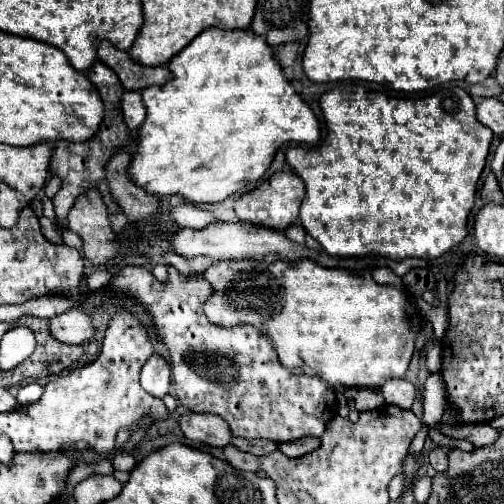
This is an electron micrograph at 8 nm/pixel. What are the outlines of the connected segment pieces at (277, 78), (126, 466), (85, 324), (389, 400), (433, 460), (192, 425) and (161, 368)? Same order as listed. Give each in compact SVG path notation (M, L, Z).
M208 28L176 54L168 68L174 74L168 84L142 90L146 120L138 128L138 148L128 166L130 180L148 194L160 198L178 194L192 204L222 202L248 182L260 180L282 144L316 144L320 138L320 126L310 106L302 102L284 78L282 68L274 60L274 50L252 32Z
M116 452L114 456L112 456L112 464L114 464L114 470L124 470L124 472L130 472L134 466L136 466L136 460L134 460L134 456L132 454L128 454L128 452Z
M72 308L60 316L50 318L48 322L50 322L50 334L60 342L84 344L94 336L90 316L82 308Z
M394 378L382 386L382 396L384 396L386 404L392 404L398 408L410 408L414 402L416 390L410 382L406 382L402 378Z
M434 448L430 452L430 466L436 470L436 472L444 472L448 468L448 452L444 448Z
M184 414L180 418L180 428L184 432L186 438L194 440L194 442L204 442L210 446L228 446L232 440L232 432L228 428L228 424L212 414Z
M152 354L148 358L148 362L144 364L142 374L140 374L140 384L152 396L164 398L168 394L168 388L170 388L170 366L168 366L164 356Z

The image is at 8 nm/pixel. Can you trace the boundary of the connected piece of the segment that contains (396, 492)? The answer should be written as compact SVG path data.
M398 474L398 476L396 476L392 482L390 482L388 492L390 492L390 498L392 498L392 500L396 500L396 498L400 498L400 496L402 496L404 482L406 482L406 476L404 476L404 474Z

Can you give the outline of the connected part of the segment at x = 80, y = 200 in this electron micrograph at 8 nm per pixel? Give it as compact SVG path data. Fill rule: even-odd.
M88 188L76 198L68 214L68 228L82 238L82 254L92 264L108 264L116 256L106 204L96 188Z

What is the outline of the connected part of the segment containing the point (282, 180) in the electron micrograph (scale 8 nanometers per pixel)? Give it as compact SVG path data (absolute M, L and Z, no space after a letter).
M282 170L282 172L272 174L268 180L264 180L260 186L256 186L252 192L242 194L234 202L234 208L242 222L252 222L252 224L274 228L274 230L282 232L290 224L298 222L298 210L304 200L304 192L306 192L306 188L304 188L304 182L300 180L300 176L294 172Z

